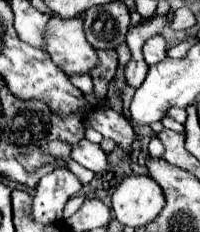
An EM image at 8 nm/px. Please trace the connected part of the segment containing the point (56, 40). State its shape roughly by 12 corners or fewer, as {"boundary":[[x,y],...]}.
{"boundary":[[51,18],[47,52],[67,74],[89,74],[97,50],[83,18]]}

